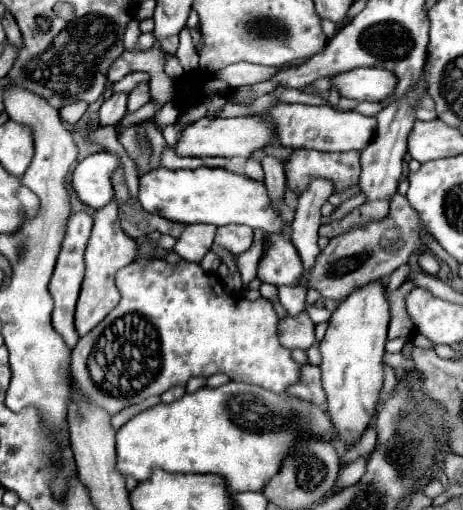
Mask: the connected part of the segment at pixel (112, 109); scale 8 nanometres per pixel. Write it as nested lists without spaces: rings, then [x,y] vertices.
[[[114,93],[100,107],[100,125],[118,125],[126,115],[128,93]]]

